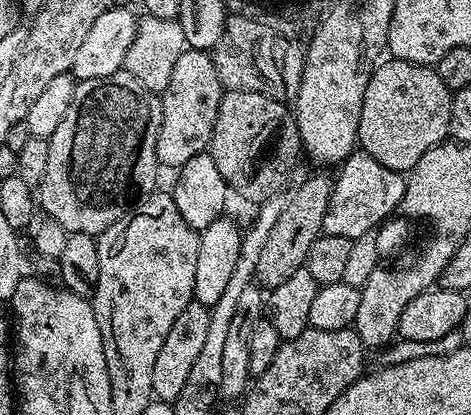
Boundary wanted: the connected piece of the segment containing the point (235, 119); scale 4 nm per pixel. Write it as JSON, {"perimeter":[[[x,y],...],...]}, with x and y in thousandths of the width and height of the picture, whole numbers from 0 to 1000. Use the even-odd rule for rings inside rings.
{"perimeter":[[[476,219],[461,265],[461,294],[452,304],[444,364],[452,390],[461,390],[461,410],[469,410],[469,429],[478,429],[484,455],[497,470],[501,463],[512,480],[535,482],[541,496],[582,484],[575,480],[607,448],[635,376],[639,386],[635,316],[620,263],[603,243],[582,241],[563,227]]]}

